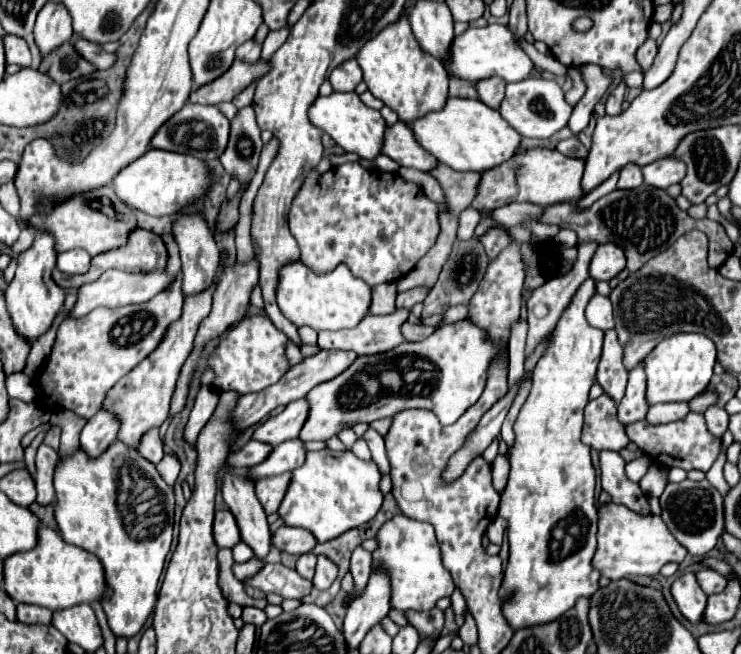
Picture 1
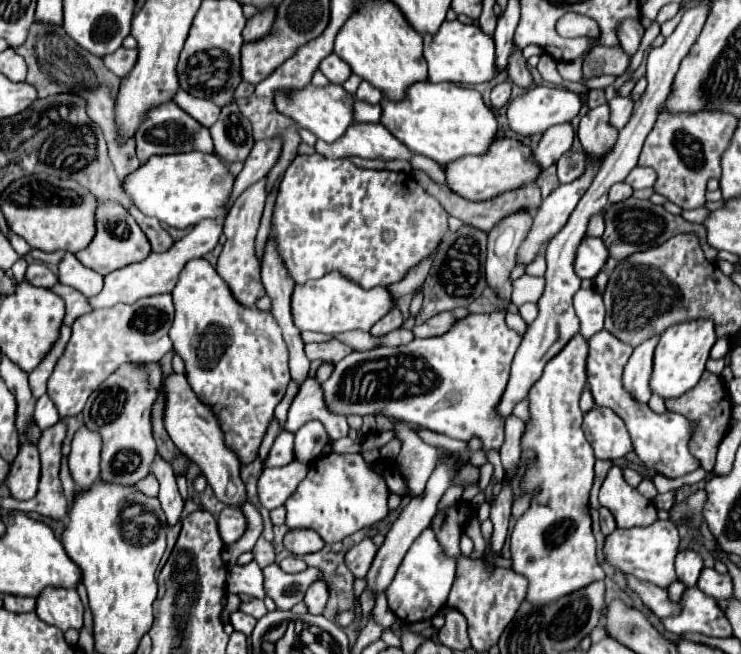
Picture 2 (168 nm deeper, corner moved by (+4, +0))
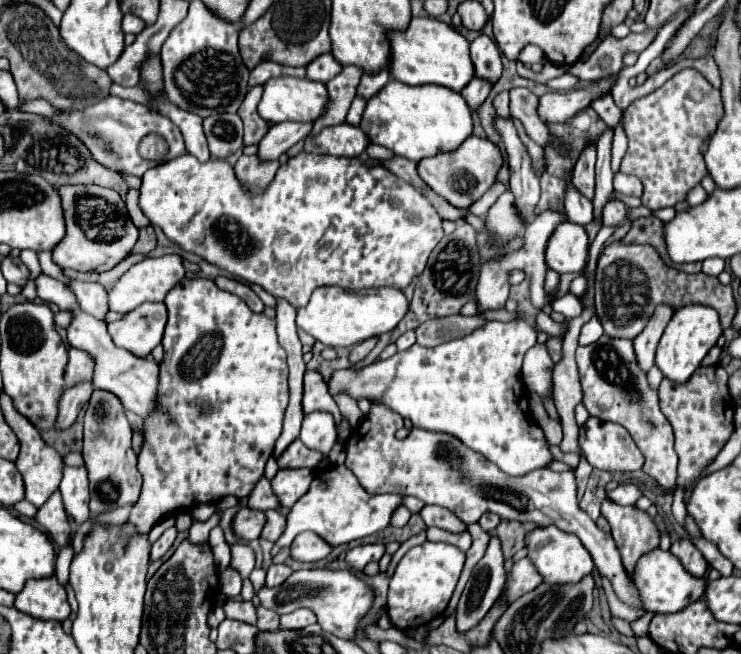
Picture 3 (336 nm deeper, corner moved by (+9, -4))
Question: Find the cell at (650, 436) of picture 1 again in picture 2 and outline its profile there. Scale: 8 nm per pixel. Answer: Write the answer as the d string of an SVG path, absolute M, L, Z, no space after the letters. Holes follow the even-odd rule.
M600 330L598 334L594 334L588 340L588 344L590 344L590 354L588 354L588 364L586 364L588 388L592 390L594 402L598 406L606 406L606 408L614 410L624 420L628 434L632 438L632 444L634 444L634 452L644 462L644 466L654 468L656 472L660 472L668 478L680 478L680 476L686 476L686 474L694 472L696 468L700 468L698 458L694 458L690 452L690 438L692 438L696 426L692 422L688 422L688 418L684 418L682 414L674 414L674 412L656 414L648 406L638 404L624 390L622 374L630 354L632 354L632 348L624 342L618 342L618 338L612 336L608 330Z

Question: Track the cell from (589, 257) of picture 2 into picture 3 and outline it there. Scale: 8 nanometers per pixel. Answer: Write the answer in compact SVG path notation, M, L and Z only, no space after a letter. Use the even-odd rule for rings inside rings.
M561 222L545 248L545 262L547 268L565 274L565 272L579 272L587 264L589 252L589 238L583 226L573 222Z

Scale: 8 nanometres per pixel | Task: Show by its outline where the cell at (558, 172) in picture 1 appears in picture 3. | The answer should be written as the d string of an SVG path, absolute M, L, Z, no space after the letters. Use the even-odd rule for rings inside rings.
M471 136L467 138L467 142L463 142L463 146L459 146L459 150L423 158L423 162L417 164L417 170L423 182L431 186L431 190L435 190L455 208L467 210L475 200L479 200L493 186L501 164L503 164L503 152L493 142L489 142L487 138Z

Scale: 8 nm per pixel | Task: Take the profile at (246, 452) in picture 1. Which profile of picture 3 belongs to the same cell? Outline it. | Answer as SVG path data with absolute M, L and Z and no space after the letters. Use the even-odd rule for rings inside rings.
M295 440L279 458L279 468L315 468L323 458L319 450L311 450L303 446L301 440Z

